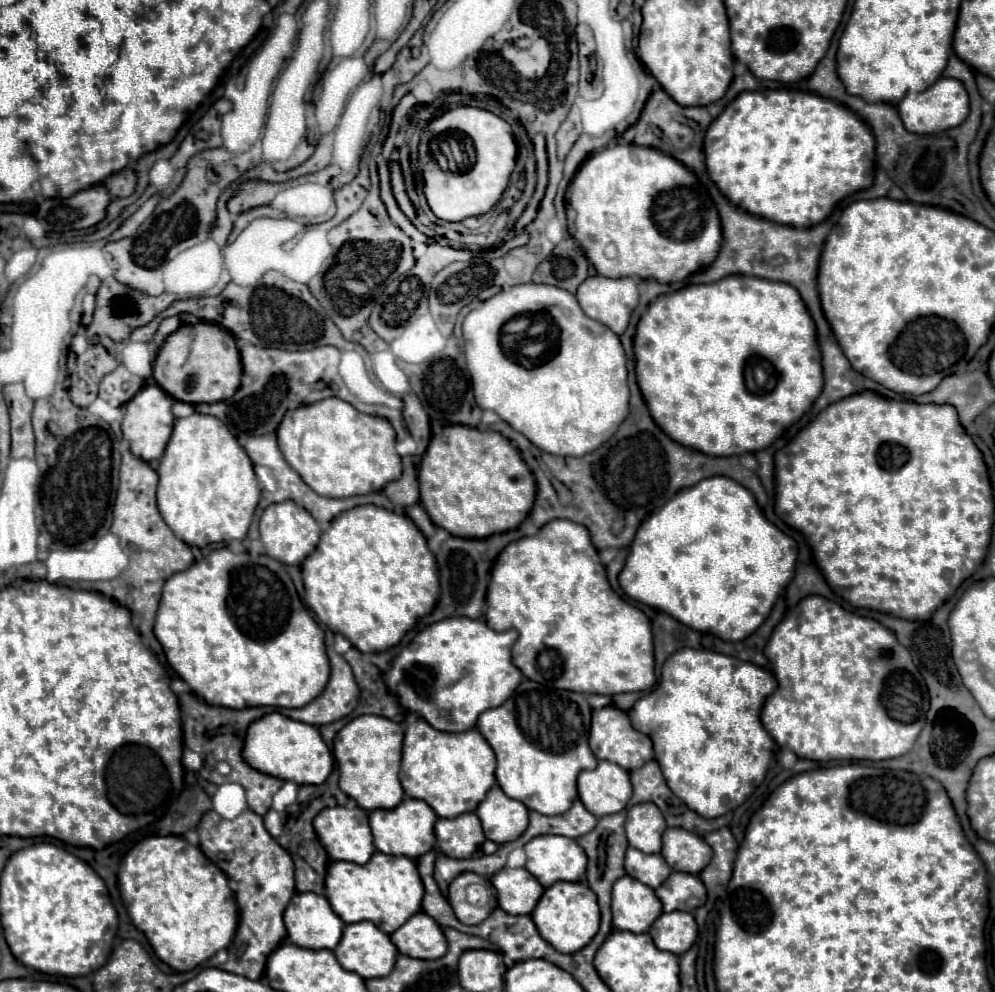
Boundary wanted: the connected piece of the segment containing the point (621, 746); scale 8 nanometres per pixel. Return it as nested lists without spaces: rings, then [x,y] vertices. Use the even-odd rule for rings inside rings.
[[[607,706],[603,710],[593,710],[593,718],[591,718],[591,730],[589,730],[589,748],[591,752],[599,758],[599,760],[607,760],[607,762],[615,762],[619,766],[623,766],[625,770],[635,770],[641,768],[645,762],[649,762],[653,758],[653,746],[651,740],[633,730],[627,712],[623,710],[615,710],[613,706]]]

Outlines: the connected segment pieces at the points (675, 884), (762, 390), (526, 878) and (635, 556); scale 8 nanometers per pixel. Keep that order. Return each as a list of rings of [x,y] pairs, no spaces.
[[[671,872],[671,878],[667,878],[663,886],[655,888],[655,894],[663,902],[663,912],[671,910],[693,912],[707,898],[705,886],[699,880],[699,876],[683,872]]]
[[[727,276],[719,282],[711,284],[695,284],[685,286],[673,294],[663,294],[657,300],[653,300],[647,308],[647,312],[641,316],[633,340],[633,352],[635,352],[635,376],[637,386],[643,394],[643,400],[649,406],[651,416],[655,418],[655,424],[681,446],[695,448],[707,456],[739,456],[745,452],[759,452],[763,448],[769,448],[785,428],[795,424],[817,400],[817,396],[823,390],[823,370],[821,370],[821,354],[817,348],[817,332],[815,324],[799,296],[799,292],[789,286],[787,282],[775,282],[755,276]]]
[[[503,868],[493,874],[499,908],[507,914],[531,914],[543,894],[543,886],[525,868]]]
[[[713,476],[681,490],[659,514],[643,520],[619,574],[619,584],[629,598],[657,608],[693,630],[711,632],[721,640],[737,642],[753,634],[769,616],[777,596],[793,578],[795,560],[795,540],[785,536],[763,516],[753,494],[731,478]]]

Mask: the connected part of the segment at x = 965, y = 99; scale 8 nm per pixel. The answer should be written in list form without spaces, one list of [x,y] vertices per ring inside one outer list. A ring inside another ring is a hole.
[[[939,78],[923,92],[911,92],[897,104],[903,126],[913,134],[937,134],[959,126],[969,114],[969,96],[963,84],[955,78]]]

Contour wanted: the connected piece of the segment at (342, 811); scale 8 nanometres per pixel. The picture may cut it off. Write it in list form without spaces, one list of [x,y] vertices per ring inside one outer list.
[[[345,806],[325,808],[317,814],[313,826],[315,826],[315,832],[319,834],[319,842],[323,842],[323,848],[327,850],[331,860],[347,860],[355,864],[365,864],[375,852],[375,846],[371,840],[371,828],[367,822],[367,812],[361,808],[353,808],[353,810]]]

